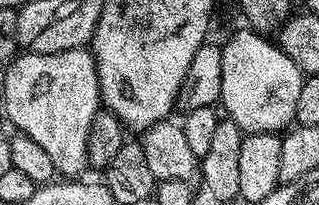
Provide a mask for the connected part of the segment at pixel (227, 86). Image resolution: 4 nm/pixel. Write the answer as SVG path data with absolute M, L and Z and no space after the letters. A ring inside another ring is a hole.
M252 30L237 32L229 41L224 41L223 54L223 90L221 91L220 107L225 107L224 115L234 120L245 134L254 132L280 133L288 129L295 121L295 106L299 99L299 86L303 73L283 50L277 47L272 39Z

